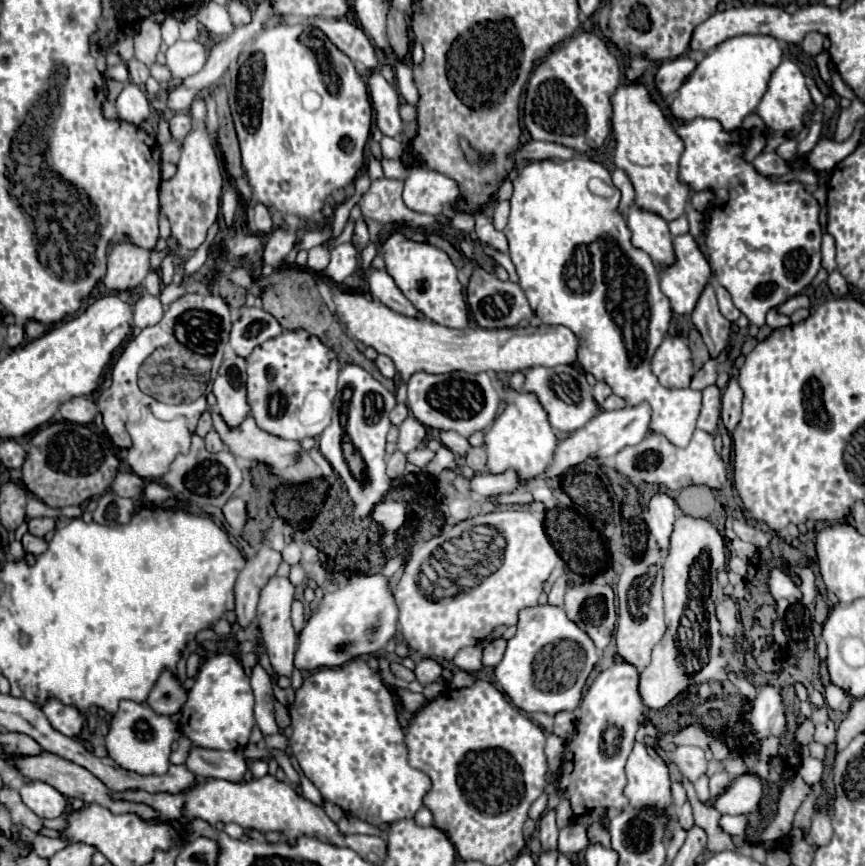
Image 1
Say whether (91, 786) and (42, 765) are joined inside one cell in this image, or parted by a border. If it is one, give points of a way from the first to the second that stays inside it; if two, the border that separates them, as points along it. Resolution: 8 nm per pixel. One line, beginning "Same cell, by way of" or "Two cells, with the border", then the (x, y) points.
Same cell, by way of (86, 775)

